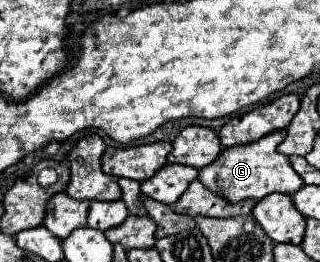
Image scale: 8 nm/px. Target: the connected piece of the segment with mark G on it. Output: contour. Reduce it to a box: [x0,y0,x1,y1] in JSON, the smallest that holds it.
[198,129,304,203]

